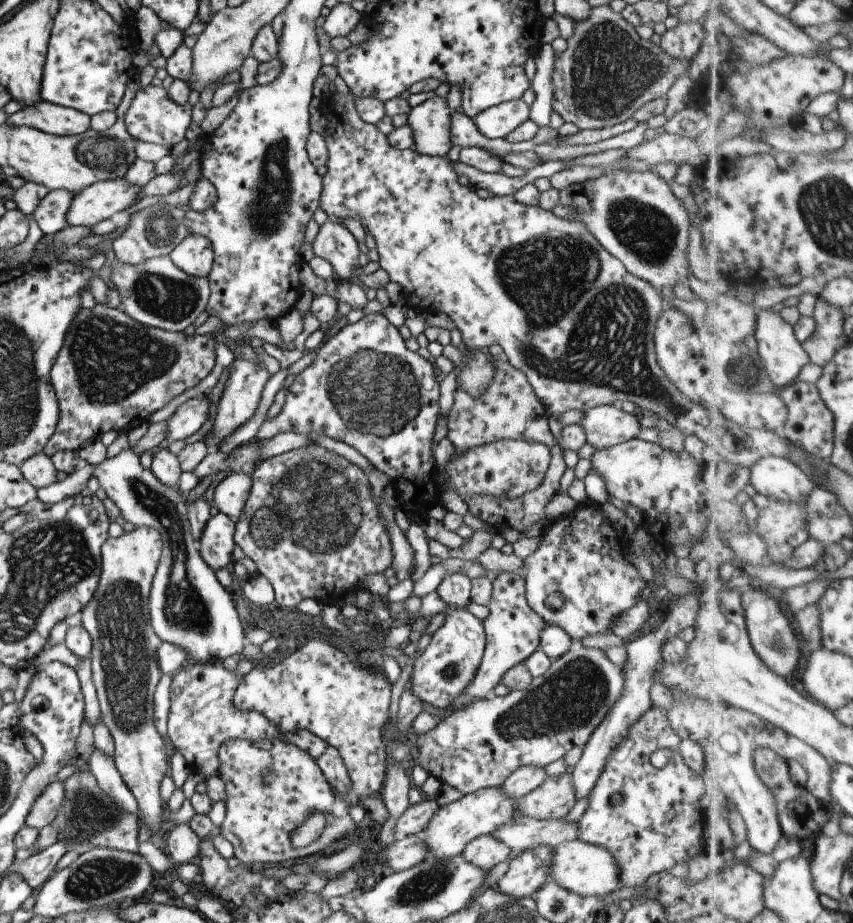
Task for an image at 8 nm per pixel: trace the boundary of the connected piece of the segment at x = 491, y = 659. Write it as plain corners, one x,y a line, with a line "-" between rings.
501,572
497,574
492,579
492,600
488,602
488,616
483,620
484,630
485,630
485,651
481,660
481,664
472,680
472,684
469,684
468,688
458,694
456,702
452,702
448,708
444,710
450,710
453,707
455,710
458,708
464,708
476,700
485,699
488,696
492,695
494,688
501,683
502,677
510,668
520,664
522,661
525,661
529,656
534,654
534,651
539,647
540,644
540,632
544,630
545,620
542,620
528,604
526,600
526,581
521,577
520,573
513,572

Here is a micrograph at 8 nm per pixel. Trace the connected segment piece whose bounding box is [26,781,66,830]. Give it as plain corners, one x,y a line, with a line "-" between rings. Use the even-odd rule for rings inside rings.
54,781
48,784
40,796
36,798
36,802
32,804
32,810
26,816
26,825
31,828
40,830
50,825
50,822
56,818
58,808
64,802
64,784
62,781

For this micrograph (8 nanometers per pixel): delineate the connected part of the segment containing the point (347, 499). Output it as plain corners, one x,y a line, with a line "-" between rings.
317,444
272,456
256,467
234,538
244,554
254,560
258,573
272,584
275,602
284,610
296,611
306,598
339,605
346,594
363,586
366,576
390,567
393,558
391,538
378,518
368,476
356,464

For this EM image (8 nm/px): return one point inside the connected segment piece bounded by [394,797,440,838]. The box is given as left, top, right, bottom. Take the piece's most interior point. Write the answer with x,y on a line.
415,819

